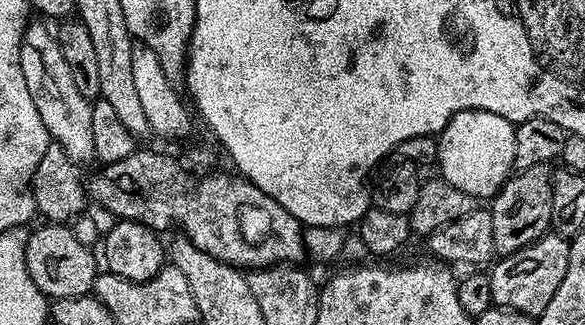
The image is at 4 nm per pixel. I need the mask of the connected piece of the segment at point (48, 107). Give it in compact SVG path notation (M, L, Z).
M27 23L20 50L20 66L24 70L24 82L28 82L28 94L32 94L32 103L36 105L40 122L44 122L51 141L76 161L93 161L91 101L86 100L76 87L72 70L68 62L64 62L64 54L60 54L57 35L44 25L34 23Z

